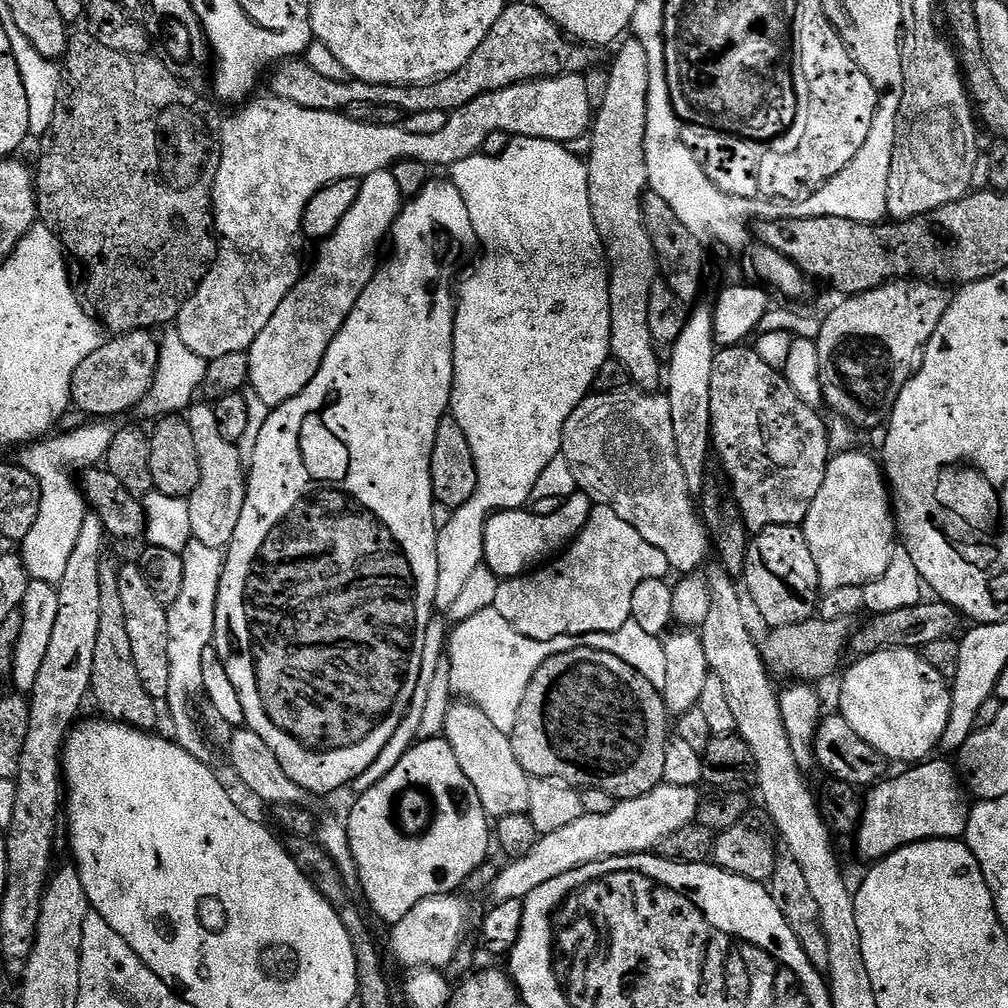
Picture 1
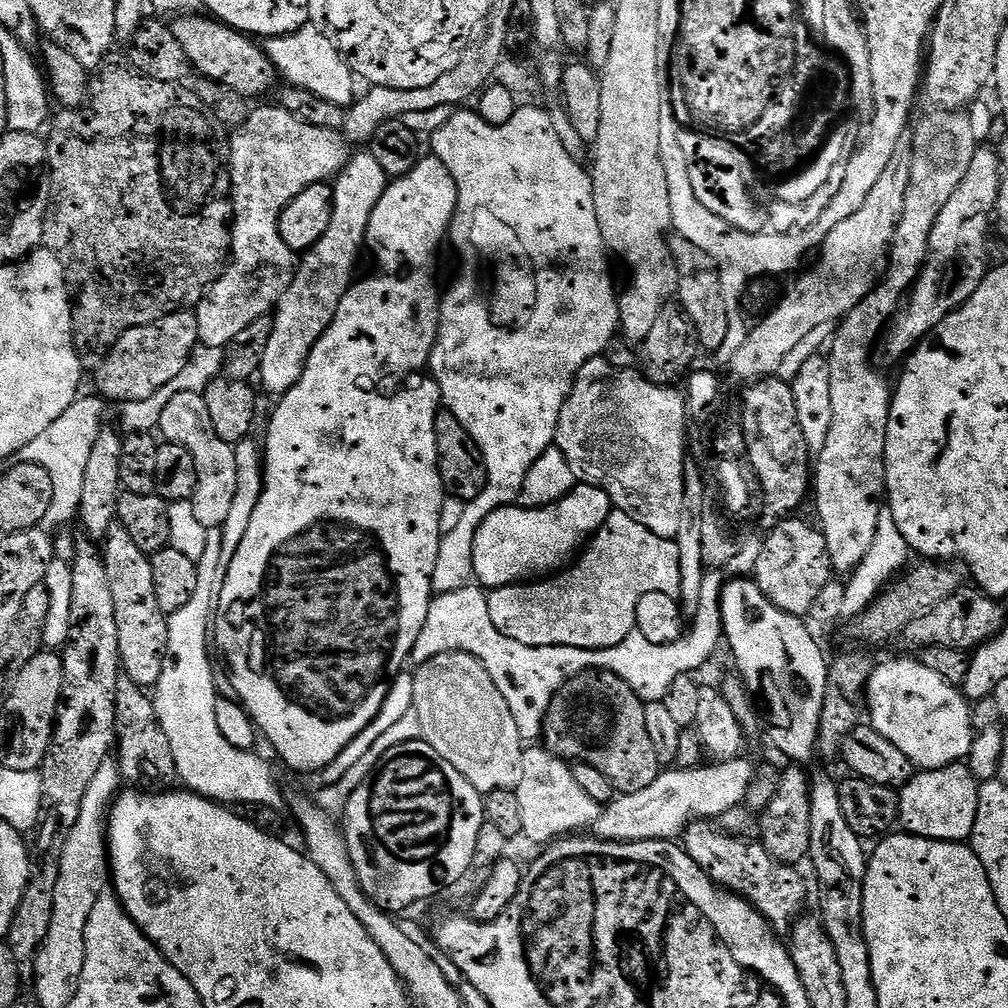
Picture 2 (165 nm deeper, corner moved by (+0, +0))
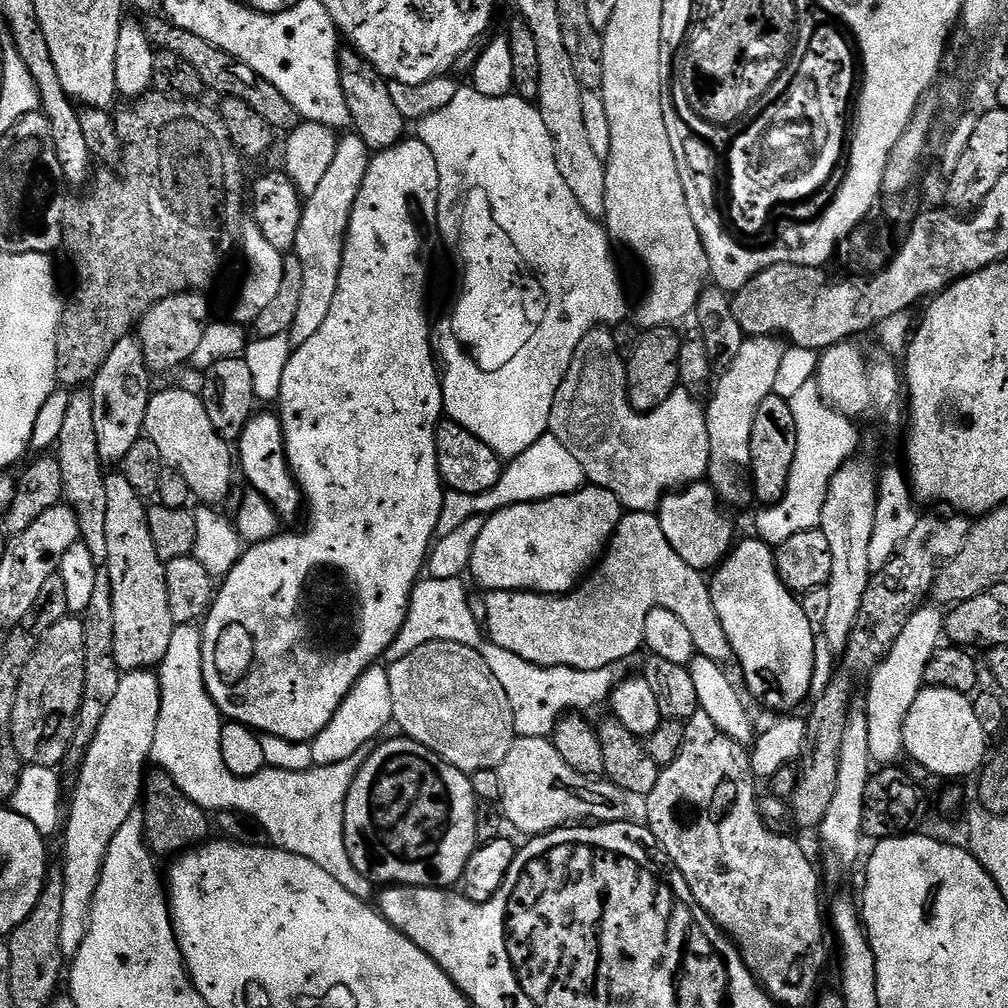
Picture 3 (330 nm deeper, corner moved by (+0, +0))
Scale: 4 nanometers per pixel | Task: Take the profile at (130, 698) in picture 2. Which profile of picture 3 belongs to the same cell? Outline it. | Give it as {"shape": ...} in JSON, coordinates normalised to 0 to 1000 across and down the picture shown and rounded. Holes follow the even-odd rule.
{"shape":[[[148,765],[144,769],[141,783],[141,813],[145,836],[156,850],[167,849],[166,851],[171,851],[203,836],[207,832],[207,807],[203,803],[197,802],[188,790],[183,789],[183,785],[175,779],[175,775],[166,766],[154,765]]]}

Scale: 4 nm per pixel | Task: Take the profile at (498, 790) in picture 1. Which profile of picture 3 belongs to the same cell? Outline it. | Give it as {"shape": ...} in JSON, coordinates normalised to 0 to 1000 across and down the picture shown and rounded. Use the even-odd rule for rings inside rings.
{"shape":[[[427,637],[415,641],[403,653],[384,660],[387,673],[389,712],[392,721],[397,721],[402,731],[414,734],[419,740],[435,748],[446,760],[462,767],[477,766],[487,762],[495,763],[496,757],[506,748],[506,740],[514,733],[510,720],[510,704],[498,677],[490,673],[490,665],[482,661],[482,653],[466,641],[454,637]]]}

